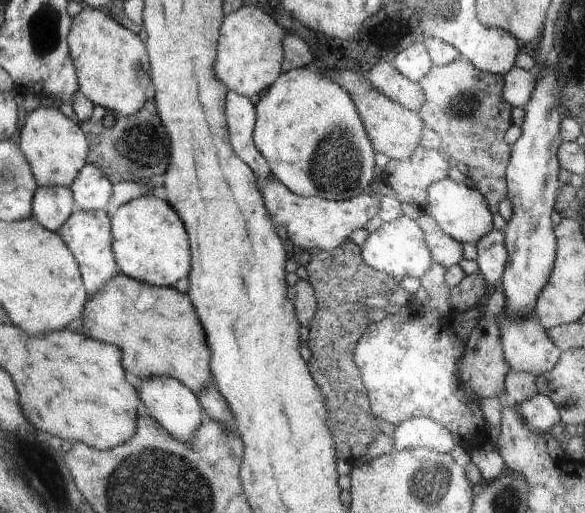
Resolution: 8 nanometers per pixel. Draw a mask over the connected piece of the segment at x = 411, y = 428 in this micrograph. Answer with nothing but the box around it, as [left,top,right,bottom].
[393,416,455,453]

